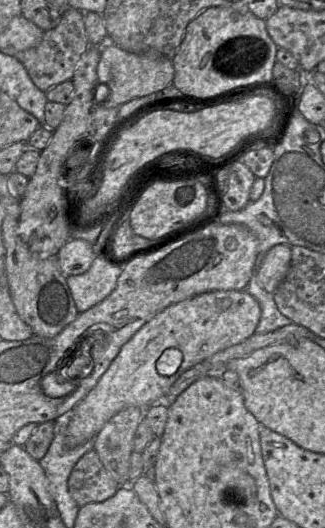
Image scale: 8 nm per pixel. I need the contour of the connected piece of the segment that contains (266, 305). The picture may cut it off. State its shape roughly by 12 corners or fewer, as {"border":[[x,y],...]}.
{"border":[[256,273],[245,291],[257,299],[261,317],[256,333],[293,323],[279,311],[273,293],[260,286]]}

